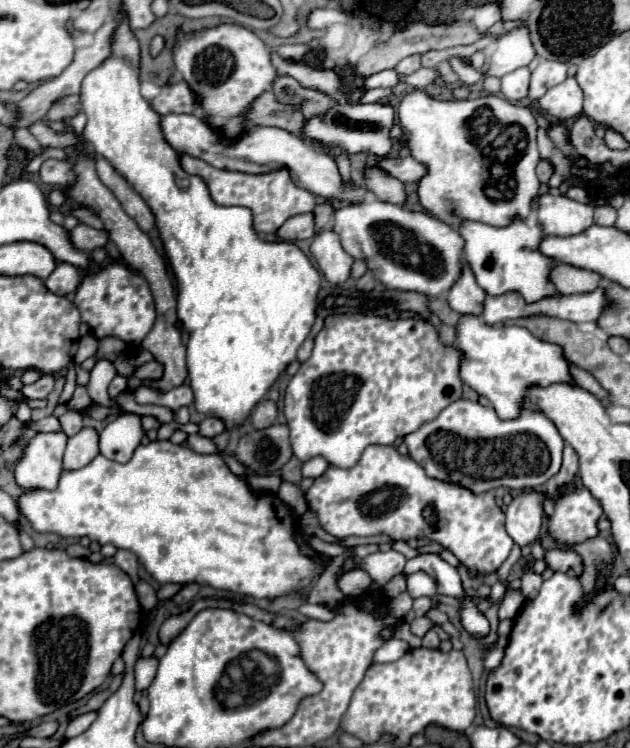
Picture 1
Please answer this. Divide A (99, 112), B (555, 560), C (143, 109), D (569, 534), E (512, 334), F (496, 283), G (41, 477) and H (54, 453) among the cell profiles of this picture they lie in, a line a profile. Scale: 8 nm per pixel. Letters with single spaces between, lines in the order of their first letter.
A C
B
D
E
F
G H

